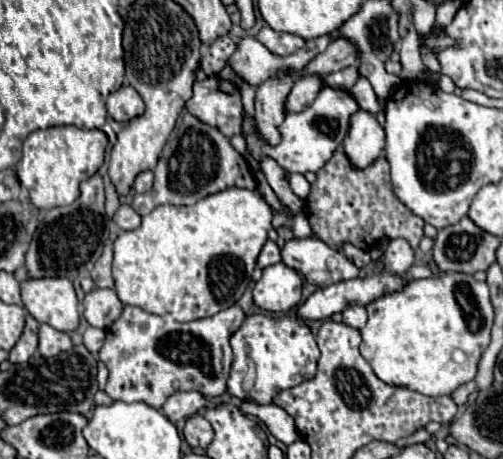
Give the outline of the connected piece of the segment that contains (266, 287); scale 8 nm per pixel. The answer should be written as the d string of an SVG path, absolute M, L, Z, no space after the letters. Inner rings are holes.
M283 262L267 266L253 288L255 304L265 312L289 312L301 300L301 278Z

